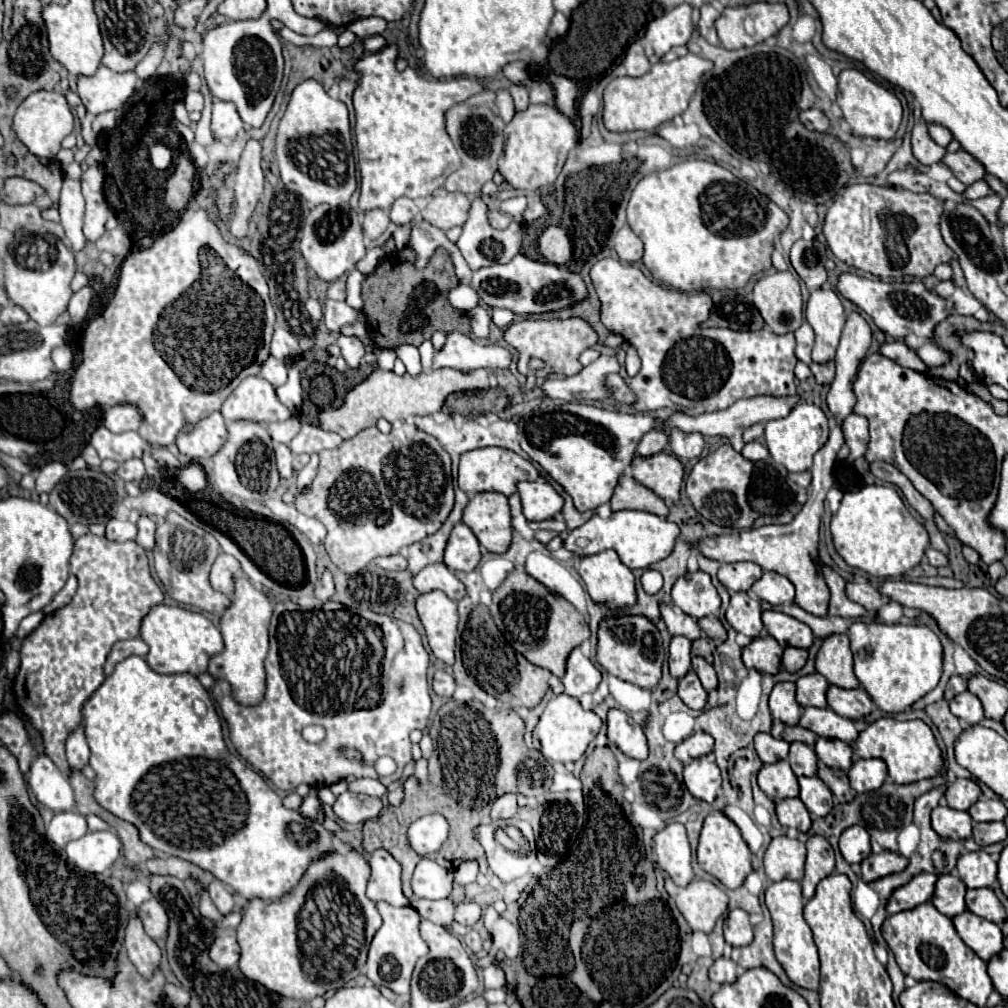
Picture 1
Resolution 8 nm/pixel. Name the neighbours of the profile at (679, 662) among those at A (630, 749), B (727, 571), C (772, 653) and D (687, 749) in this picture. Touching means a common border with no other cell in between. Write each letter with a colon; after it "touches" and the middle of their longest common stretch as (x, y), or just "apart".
A: apart
B: apart
C: apart
D: apart

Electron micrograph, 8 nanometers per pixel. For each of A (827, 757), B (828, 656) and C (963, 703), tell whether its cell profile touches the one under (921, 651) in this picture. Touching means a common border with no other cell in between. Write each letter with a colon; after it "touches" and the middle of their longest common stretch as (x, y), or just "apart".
A: apart
B: touches (853, 660)
C: apart

